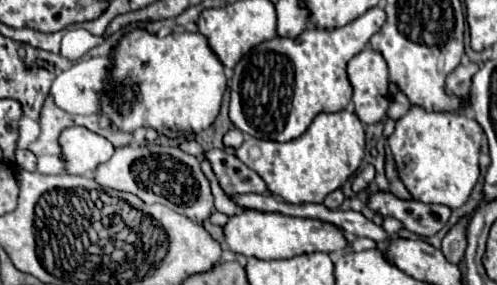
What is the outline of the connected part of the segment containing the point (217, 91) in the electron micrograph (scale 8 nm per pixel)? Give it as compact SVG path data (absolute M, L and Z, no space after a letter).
M135 29L119 41L111 53L113 67L111 75L101 91L101 113L111 119L111 125L121 131L133 133L139 127L153 127L159 133L171 131L193 131L199 133L207 129L219 115L221 99L227 87L227 77L223 73L223 63L211 51L207 37L201 33L169 33L167 37L151 35L143 29Z

